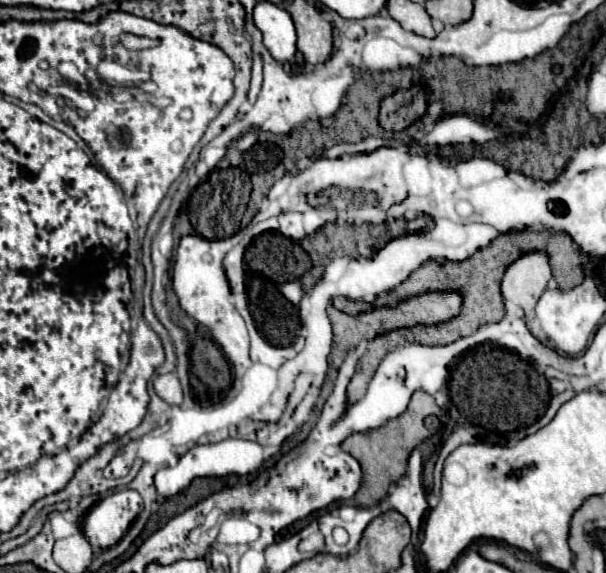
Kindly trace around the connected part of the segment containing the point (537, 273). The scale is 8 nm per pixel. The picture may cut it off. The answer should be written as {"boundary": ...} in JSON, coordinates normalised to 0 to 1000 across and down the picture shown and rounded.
{"boundary":[[[866,440],[833,471],[827,492],[830,520],[860,534],[866,541],[866,551],[876,551],[909,482],[913,478],[899,440]]]}

